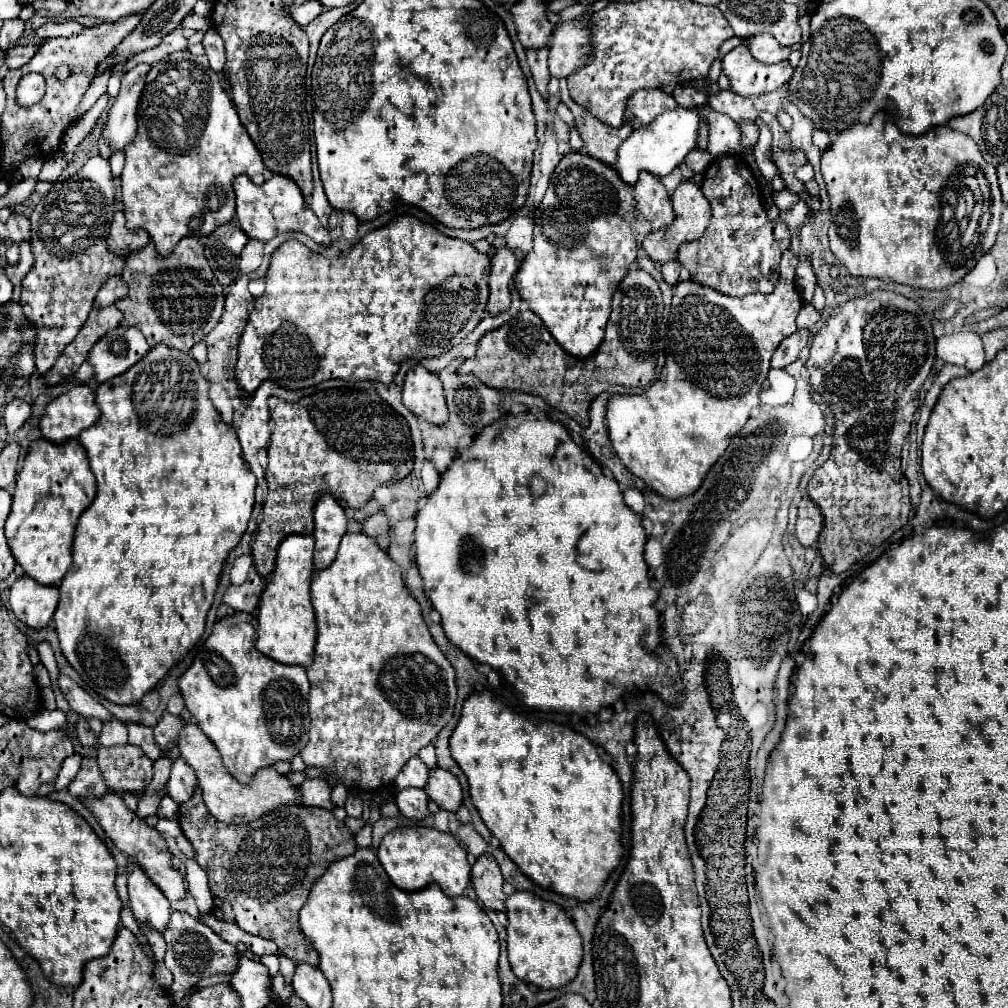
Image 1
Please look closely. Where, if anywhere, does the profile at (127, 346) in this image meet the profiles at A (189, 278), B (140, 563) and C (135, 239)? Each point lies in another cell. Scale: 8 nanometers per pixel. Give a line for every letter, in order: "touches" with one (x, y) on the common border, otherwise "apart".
A: touches (139, 332)
B: touches (127, 369)
C: apart

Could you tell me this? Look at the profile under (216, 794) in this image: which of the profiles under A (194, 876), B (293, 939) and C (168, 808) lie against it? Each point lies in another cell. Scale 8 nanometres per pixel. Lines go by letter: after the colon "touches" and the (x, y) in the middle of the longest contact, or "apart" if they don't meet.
A: apart
B: touches (238, 823)
C: apart

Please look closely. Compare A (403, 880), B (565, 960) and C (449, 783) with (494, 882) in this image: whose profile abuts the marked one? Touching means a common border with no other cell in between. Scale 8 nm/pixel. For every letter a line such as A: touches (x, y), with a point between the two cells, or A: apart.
A: touches (470, 874)
B: touches (504, 903)
C: apart

